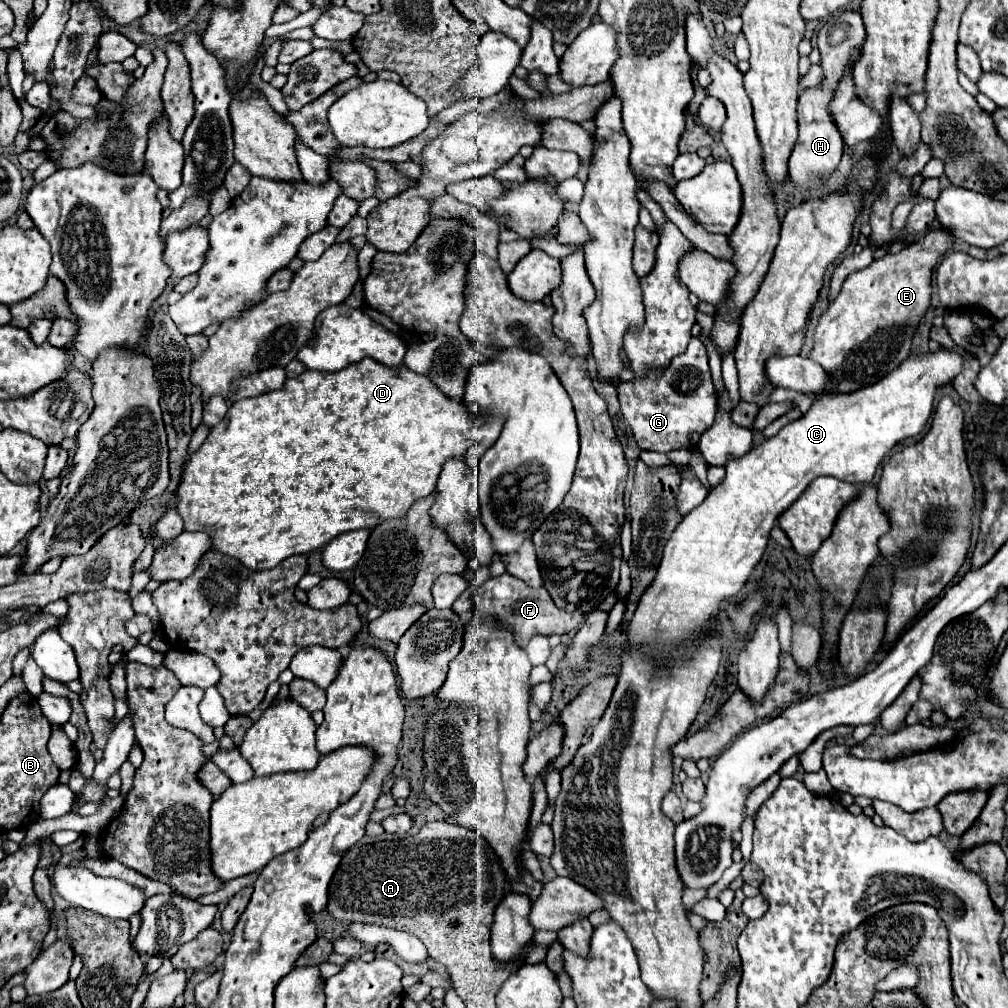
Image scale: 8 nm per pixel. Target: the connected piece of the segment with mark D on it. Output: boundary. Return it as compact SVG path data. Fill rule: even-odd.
M367 358L367 360L361 360L359 364L349 364L347 368L343 368L343 372L335 372L335 374L305 370L297 378L289 378L281 390L267 392L263 396L245 398L245 400L231 404L231 408L227 410L227 416L225 416L225 430L223 430L223 420L217 426L213 426L209 430L209 436L203 442L203 446L197 452L193 452L189 456L187 464L183 466L181 482L175 492L177 514L183 518L187 532L207 532L211 536L213 550L239 560L249 570L255 570L255 572L271 570L293 554L309 554L313 550L319 550L323 544L327 544L337 534L343 534L349 530L359 530L359 528L375 528L377 524L381 524L387 518L401 518L415 500L425 498L435 490L437 476L439 476L441 466L447 458L465 456L467 448L471 448L475 444L488 449L500 435L504 422L505 418L502 416L471 415L467 412L467 404L463 404L463 402L459 404L459 402L447 398L425 376L409 372L405 366L399 370L391 370L383 364L377 364L375 360Z

